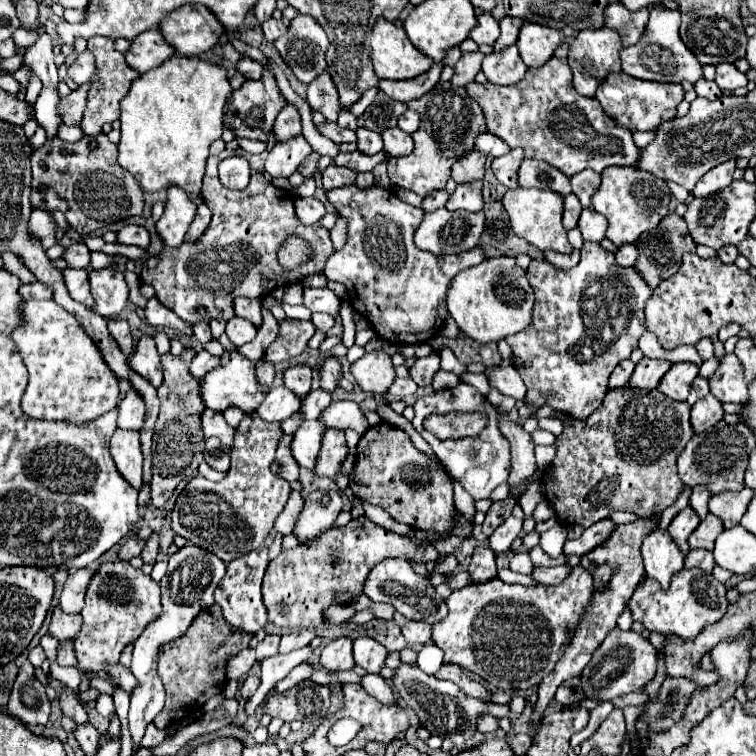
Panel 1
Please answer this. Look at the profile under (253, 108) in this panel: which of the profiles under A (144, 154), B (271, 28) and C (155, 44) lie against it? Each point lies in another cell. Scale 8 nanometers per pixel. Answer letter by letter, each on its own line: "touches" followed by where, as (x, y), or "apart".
A: touches (224, 108)
B: apart
C: apart

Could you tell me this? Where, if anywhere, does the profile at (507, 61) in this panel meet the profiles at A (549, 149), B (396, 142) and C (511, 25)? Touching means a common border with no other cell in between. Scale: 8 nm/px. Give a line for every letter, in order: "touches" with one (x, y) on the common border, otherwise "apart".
A: touches (508, 84)
B: apart
C: touches (504, 49)

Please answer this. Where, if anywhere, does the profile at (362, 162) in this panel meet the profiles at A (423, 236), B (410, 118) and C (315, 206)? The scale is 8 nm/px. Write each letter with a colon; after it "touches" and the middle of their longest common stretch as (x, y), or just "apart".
A: apart
B: apart
C: apart

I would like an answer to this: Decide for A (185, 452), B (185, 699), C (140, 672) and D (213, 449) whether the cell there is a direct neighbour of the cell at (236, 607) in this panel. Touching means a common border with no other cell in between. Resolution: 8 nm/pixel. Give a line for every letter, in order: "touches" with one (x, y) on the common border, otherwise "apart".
A: apart
B: touches (228, 623)
C: touches (218, 583)
D: apart

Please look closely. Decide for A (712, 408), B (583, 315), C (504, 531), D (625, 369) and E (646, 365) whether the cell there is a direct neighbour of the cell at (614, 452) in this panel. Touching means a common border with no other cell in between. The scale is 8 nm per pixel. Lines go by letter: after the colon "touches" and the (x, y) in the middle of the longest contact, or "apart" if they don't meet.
A: touches (690, 420)
B: touches (593, 411)
C: apart
D: touches (618, 387)
E: touches (641, 388)

